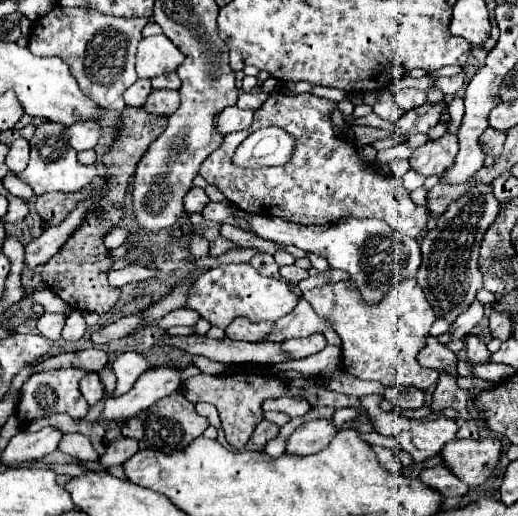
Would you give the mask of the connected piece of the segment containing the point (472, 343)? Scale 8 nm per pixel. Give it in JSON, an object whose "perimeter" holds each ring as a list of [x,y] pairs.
{"perimeter":[[[468,337],[466,339],[466,359],[470,365],[486,365],[490,361],[492,353],[486,349],[486,343],[478,337]]]}

